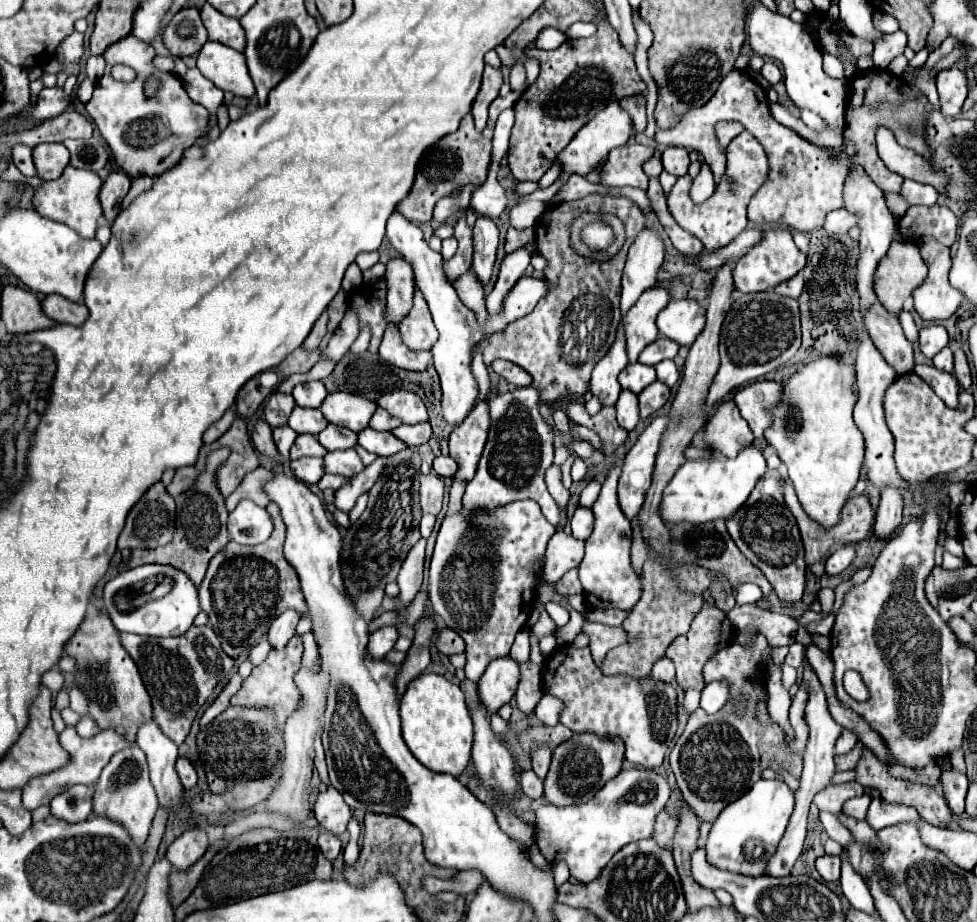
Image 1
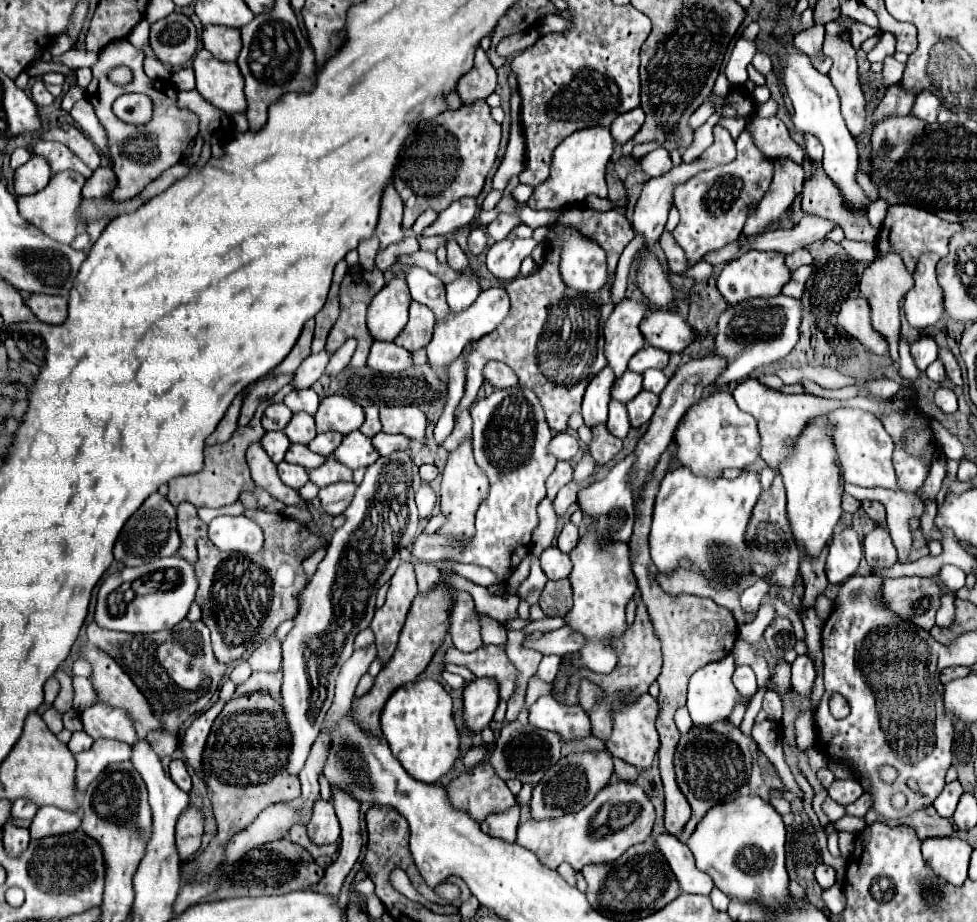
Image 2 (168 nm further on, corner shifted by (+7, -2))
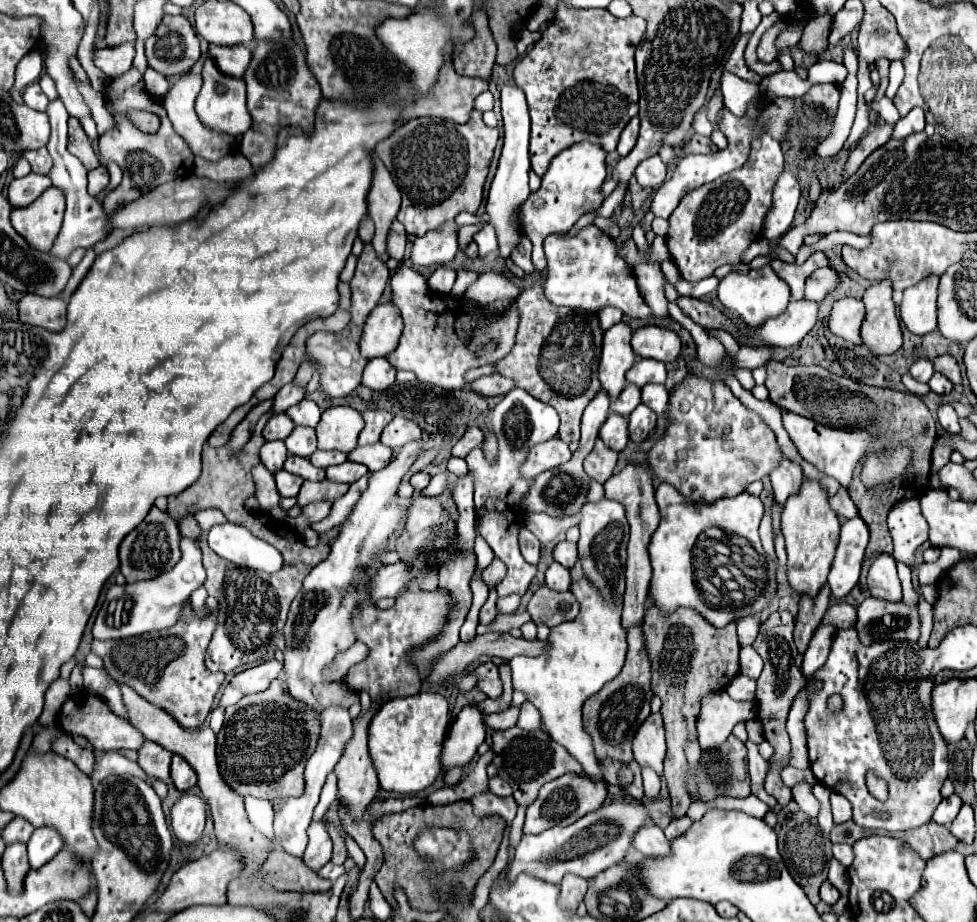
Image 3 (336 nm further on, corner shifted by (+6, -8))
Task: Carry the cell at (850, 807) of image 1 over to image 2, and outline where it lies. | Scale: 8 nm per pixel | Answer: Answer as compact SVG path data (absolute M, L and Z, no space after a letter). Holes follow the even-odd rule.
M825 799L823 811L825 811L825 813L829 815L829 819L835 823L835 821L839 821L839 819L845 815L845 805L839 805L839 803L831 801L831 799Z

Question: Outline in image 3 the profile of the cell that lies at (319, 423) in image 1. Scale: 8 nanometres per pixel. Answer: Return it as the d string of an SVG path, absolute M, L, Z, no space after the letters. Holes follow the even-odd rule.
M294 427L294 431L284 443L290 455L310 457L316 451L316 433L310 427Z

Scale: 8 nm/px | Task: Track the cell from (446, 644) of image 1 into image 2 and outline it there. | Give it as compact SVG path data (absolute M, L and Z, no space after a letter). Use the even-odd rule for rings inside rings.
M485 645L473 653L457 651L449 647L443 655L445 663L463 665L475 673L475 677L493 677L499 683L499 695L503 701L509 701L515 693L517 667L507 659L507 653L499 645Z

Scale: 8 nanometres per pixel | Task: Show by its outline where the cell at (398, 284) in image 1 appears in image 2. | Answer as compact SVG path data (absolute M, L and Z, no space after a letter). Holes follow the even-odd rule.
M393 277L371 301L367 311L367 327L373 339L393 341L407 325L411 295L407 283Z

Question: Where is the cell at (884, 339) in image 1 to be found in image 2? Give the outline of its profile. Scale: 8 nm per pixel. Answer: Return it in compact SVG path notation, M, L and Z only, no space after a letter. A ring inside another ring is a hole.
M847 299L841 305L839 311L839 325L853 335L859 343L863 343L871 353L875 355L889 355L889 343L885 343L885 337L877 333L871 325L871 307L867 299Z

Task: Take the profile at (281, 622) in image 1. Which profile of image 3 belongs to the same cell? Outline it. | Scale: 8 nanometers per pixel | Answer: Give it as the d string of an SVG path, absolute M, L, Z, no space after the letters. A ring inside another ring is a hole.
M276 659L272 661L266 661L258 667L252 667L252 669L246 669L238 675L232 677L232 685L240 687L240 691L244 695L248 693L258 693L258 691L266 691L268 685L282 673L282 663L278 663Z

